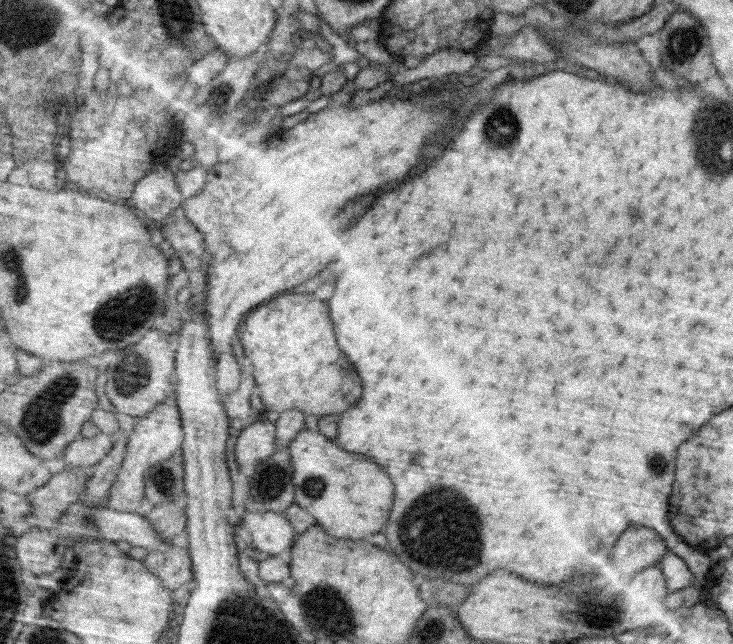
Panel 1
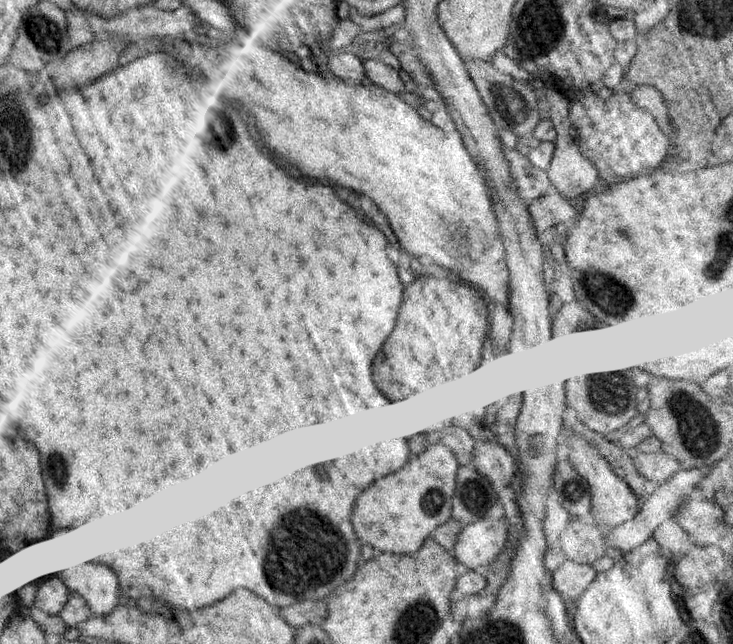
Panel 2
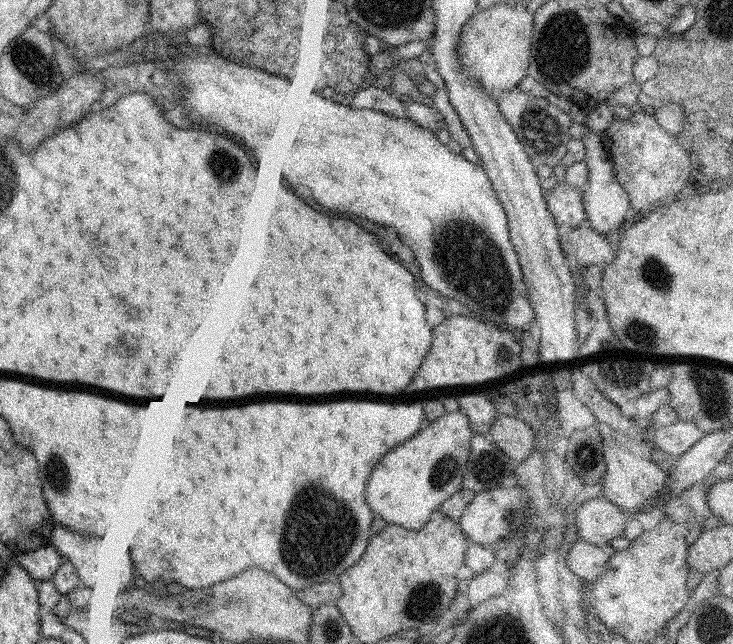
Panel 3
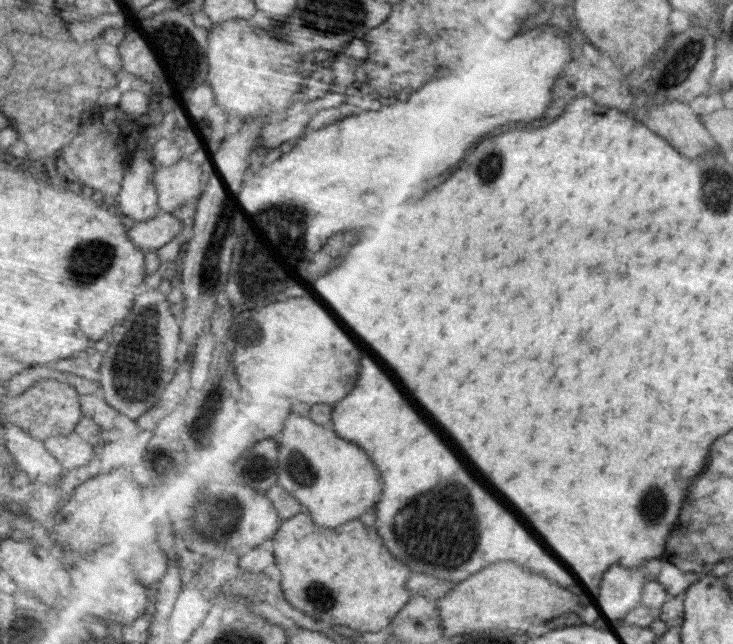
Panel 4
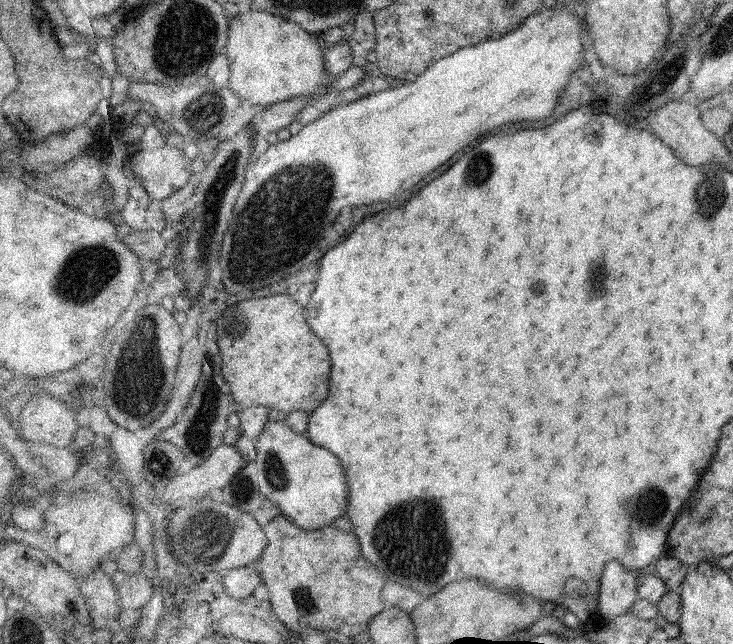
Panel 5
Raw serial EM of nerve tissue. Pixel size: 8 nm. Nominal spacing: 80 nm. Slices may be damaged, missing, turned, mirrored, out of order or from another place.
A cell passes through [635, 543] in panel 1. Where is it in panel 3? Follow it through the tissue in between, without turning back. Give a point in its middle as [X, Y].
[90, 558]

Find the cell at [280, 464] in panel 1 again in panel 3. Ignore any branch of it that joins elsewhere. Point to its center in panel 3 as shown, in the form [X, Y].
[484, 470]

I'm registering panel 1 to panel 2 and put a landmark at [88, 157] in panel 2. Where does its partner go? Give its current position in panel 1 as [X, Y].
[637, 172]

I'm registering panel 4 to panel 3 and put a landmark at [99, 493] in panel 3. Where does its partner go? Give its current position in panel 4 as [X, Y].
[613, 514]

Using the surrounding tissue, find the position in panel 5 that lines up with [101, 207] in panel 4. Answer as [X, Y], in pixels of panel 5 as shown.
[104, 214]

